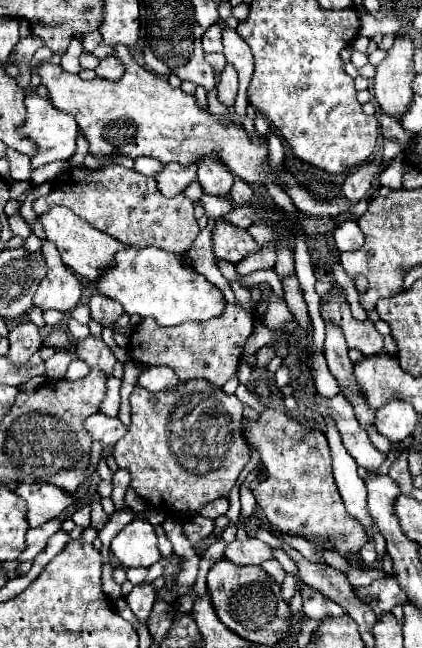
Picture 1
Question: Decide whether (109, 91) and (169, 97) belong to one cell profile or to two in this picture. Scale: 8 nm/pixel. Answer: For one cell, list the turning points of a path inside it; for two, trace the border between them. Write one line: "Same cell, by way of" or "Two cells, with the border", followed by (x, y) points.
Same cell, by way of (137, 110)

